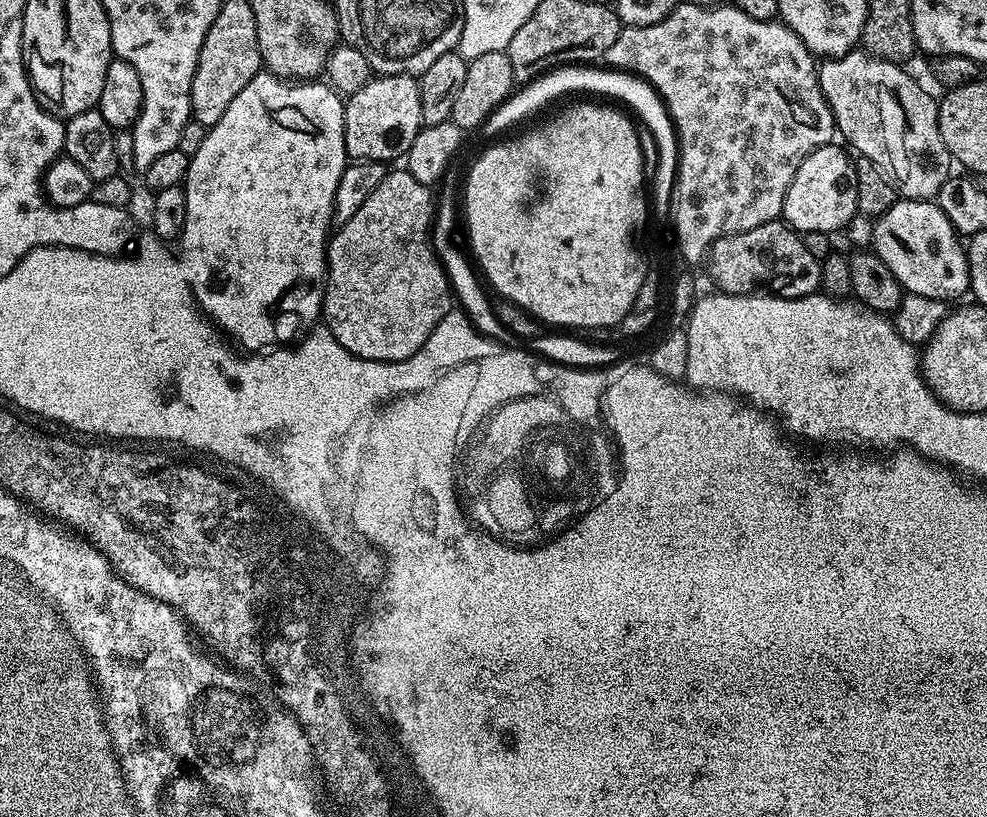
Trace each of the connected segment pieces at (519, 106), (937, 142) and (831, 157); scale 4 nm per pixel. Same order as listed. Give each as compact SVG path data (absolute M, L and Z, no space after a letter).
M594 64L560 65L535 79L521 85L504 100L503 105L493 112L491 118L483 125L482 132L494 136L501 132L506 124L516 124L520 120L536 113L556 98L570 92L588 92L616 98L636 112L643 124L648 128L656 148L656 166L654 168L654 198L652 197L652 216L657 223L665 223L671 217L672 190L676 180L676 170L679 164L679 140L672 124L672 118L663 100L655 88L637 76L635 73L623 72L620 69L610 69Z
M853 50L839 58L825 59L819 65L818 92L832 111L836 132L844 135L857 148L855 151L859 155L870 158L870 162L878 162L881 170L892 177L903 199L935 201L953 171L954 161L948 153L946 142L942 142L937 101L934 96L932 100L931 94L904 71L899 64L874 60L863 50Z
M833 142L815 148L798 166L790 190L786 190L786 202L782 219L789 228L803 234L810 231L822 231L836 234L836 231L847 229L848 224L858 213L858 178L853 157L847 156Z

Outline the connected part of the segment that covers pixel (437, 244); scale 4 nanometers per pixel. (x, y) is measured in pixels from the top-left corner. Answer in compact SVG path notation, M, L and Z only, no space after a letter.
M448 196L442 197L441 200L439 197L438 203L434 208L434 223L431 230L432 247L436 249L437 258L444 265L444 273L448 275L448 282L452 286L455 299L458 301L459 307L467 312L472 323L476 325L477 330L487 334L489 340L497 340L509 346L515 345L517 343L516 336L512 332L507 332L504 329L503 322L496 317L496 312L492 309L492 304L488 301L487 294L484 293L485 285L482 283L473 261L469 259L466 252L466 257L464 257L463 250L456 245L456 240L452 237L456 232L456 216L458 220L457 201L455 204Z

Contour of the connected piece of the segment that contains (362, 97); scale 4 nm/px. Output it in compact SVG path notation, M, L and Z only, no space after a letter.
M377 75L351 93L344 105L344 141L353 161L399 161L408 154L421 129L419 83L414 76Z

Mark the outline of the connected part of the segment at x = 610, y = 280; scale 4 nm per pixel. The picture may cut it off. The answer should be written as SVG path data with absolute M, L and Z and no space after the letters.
M576 104L573 108L568 108L565 112L557 114L553 120L545 122L541 128L533 130L529 136L516 136L513 140L504 140L501 144L496 144L493 148L488 148L476 161L472 164L472 169L468 172L468 181L464 184L464 204L462 200L462 216L468 219L468 240L472 243L471 255L474 257L475 263L478 265L479 271L482 273L483 279L487 281L489 285L493 284L506 299L512 304L517 304L520 308L525 308L532 316L537 316L544 324L557 324L557 329L572 329L580 330L576 328L613 328L615 329L619 325L620 320L626 317L627 311L630 310L631 305L634 304L634 298L638 295L638 290L641 289L642 280L646 271L646 264L644 264L644 256L636 249L636 242L638 243L637 230L643 229L646 222L644 219L649 219L650 216L650 204L646 199L644 201L644 152L640 149L640 136L636 133L636 128L619 112L616 108L603 108L600 104Z

